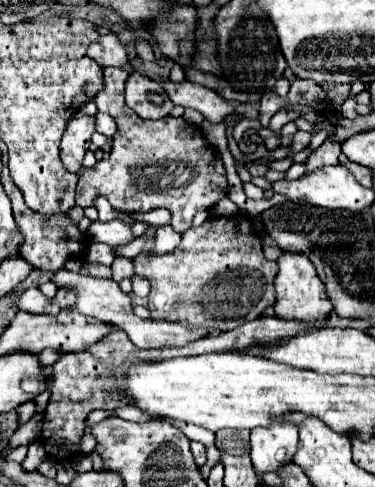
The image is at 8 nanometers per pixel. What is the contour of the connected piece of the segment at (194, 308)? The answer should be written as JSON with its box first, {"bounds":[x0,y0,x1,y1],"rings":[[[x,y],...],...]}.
{"bounds":[133,214,277,332],"rings":[[[243,214],[207,218],[199,228],[189,228],[181,234],[179,246],[165,256],[155,254],[155,226],[147,226],[145,236],[149,238],[141,254],[133,260],[135,272],[151,282],[147,308],[157,320],[177,322],[189,328],[207,328],[211,332],[227,332],[249,320],[261,316],[267,306],[275,304],[273,280],[277,276],[277,262],[269,262],[261,250],[261,238],[253,232],[253,222]]]}

